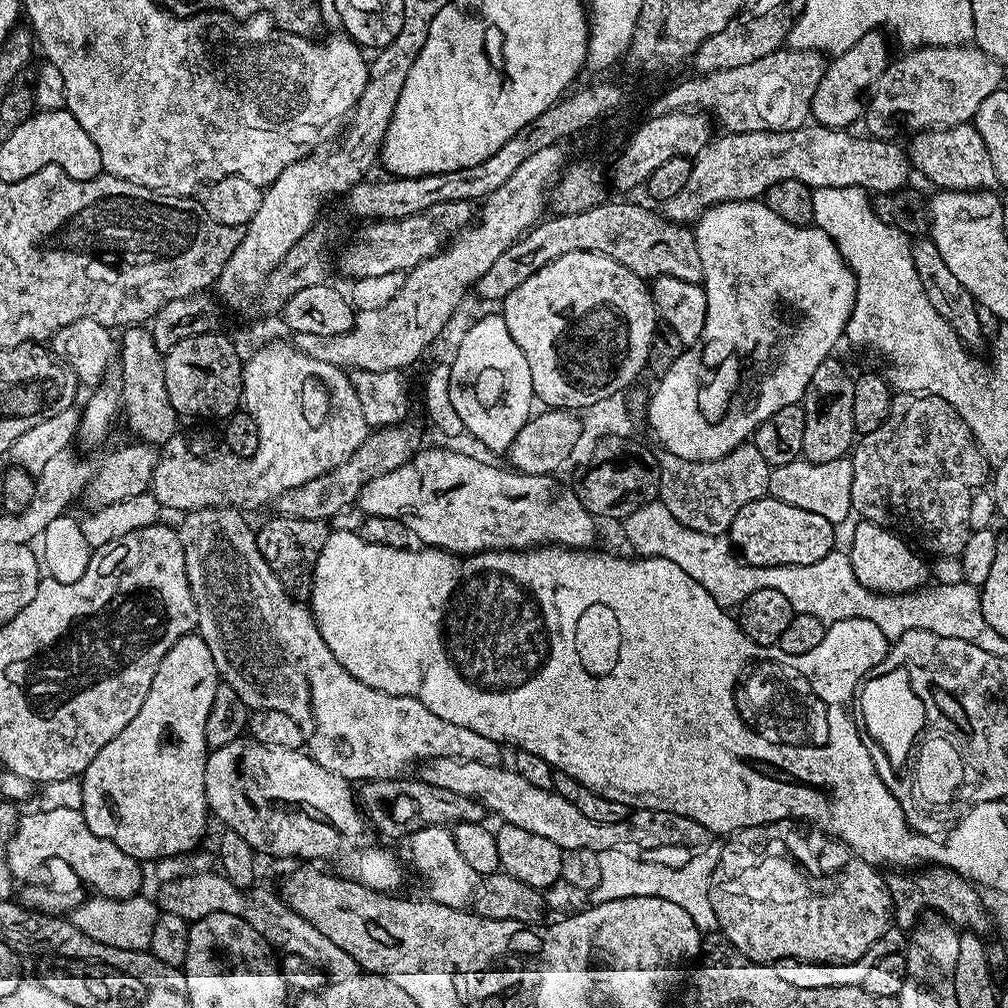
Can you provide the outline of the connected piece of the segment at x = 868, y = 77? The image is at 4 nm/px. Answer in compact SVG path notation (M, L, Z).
M880 30L868 31L853 46L842 53L837 53L829 61L822 81L819 82L811 100L811 117L815 123L830 128L847 129L859 118L862 112L860 104L862 91L873 89L890 63L888 44L884 36L885 33Z

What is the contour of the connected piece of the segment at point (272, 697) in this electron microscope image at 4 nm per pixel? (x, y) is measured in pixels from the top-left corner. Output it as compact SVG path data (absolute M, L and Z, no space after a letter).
M200 508L196 512L189 512L183 517L184 520L178 524L180 541L184 547L184 557L186 558L186 578L190 582L190 590L194 594L194 602L196 603L196 623L198 625L198 634L206 642L206 646L210 646L210 654L214 654L214 666L218 670L221 681L223 683L234 686L234 690L238 694L238 698L242 698L242 702L246 702L246 706L250 710L261 708L262 710L282 710L282 714L290 714L290 718L294 718L296 723L300 725L302 734L306 741L306 751L308 755L318 762L318 766L326 766L326 770L330 770L334 774L338 774L343 780L349 782L363 782L366 780L394 780L397 779L412 763L434 758L458 758L459 760L477 760L483 764L499 765L501 745L495 744L490 738L482 738L482 734L474 734L474 730L466 730L466 726L454 726L454 722L446 722L446 718L438 718L438 714L434 714L434 710L426 710L426 706L422 706L420 700L415 700L409 696L395 696L394 694L386 694L382 690L374 690L370 686L366 686L362 682L358 682L358 678L354 678L354 674L350 674L342 666L342 662L338 662L338 658L334 658L334 654L330 654L330 646L326 646L326 642L322 642L322 634L316 625L316 619L312 616L312 609L307 603L299 600L293 600L291 594L282 586L282 582L274 574L274 570L270 570L270 566L262 558L262 554L256 545L256 534L253 525L248 525L244 521L245 513L239 508Z

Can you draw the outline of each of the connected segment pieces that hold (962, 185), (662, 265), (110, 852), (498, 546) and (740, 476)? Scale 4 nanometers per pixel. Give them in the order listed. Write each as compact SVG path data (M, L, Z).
M969 122L966 124L959 124L953 128L933 128L931 130L920 130L915 133L916 136L912 140L912 145L907 145L906 151L909 160L911 160L911 167L921 172L930 183L933 184L933 189L943 190L946 192L982 192L985 190L992 190L997 187L996 175L994 174L994 162L990 162L990 153L986 151L986 142L982 142L982 134L976 129L975 123Z
M596 204L581 212L552 214L528 229L494 261L494 266L476 281L474 292L484 300L503 301L510 290L515 290L542 266L562 258L562 254L597 252L614 258L641 278L669 275L670 278L700 284L704 278L702 258L698 254L696 233L691 227L678 224L661 214L651 212L640 204Z
M80 809L32 810L32 813L21 815L14 834L8 843L8 865L12 871L13 881L28 882L47 860L61 860L69 868L77 881L89 884L97 896L111 900L125 900L137 895L140 888L141 861L130 854L118 850L114 842L98 838L90 826L86 826L84 813Z
M428 448L416 453L409 464L398 466L398 470L390 470L390 474L382 474L380 478L374 478L362 486L358 506L364 511L365 516L381 516L382 518L398 518L412 531L413 537L421 545L441 548L443 552L455 552L457 556L473 556L476 552L502 552L505 550L527 550L544 545L559 546L562 548L579 548L588 550L593 547L596 540L597 521L588 513L586 506L576 497L575 487L559 484L555 475L528 476L526 473L509 470L507 467L495 468L492 464L483 464L476 456L468 452L455 452L452 448Z
M745 442L733 452L717 460L699 464L696 460L683 460L674 454L661 451L660 495L658 499L674 514L682 526L704 535L725 535L734 522L738 510L755 500L768 495L770 466L762 454L758 454L755 443Z

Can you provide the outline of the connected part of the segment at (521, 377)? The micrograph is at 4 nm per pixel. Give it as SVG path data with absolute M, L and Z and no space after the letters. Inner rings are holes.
M503 315L484 316L477 324L472 324L464 332L460 345L456 348L456 357L450 360L450 402L462 418L464 431L473 436L480 444L485 444L492 452L507 453L511 443L518 437L518 432L533 415L534 393L530 378L530 365L526 363L526 354L518 350L518 342L510 338L506 330Z

